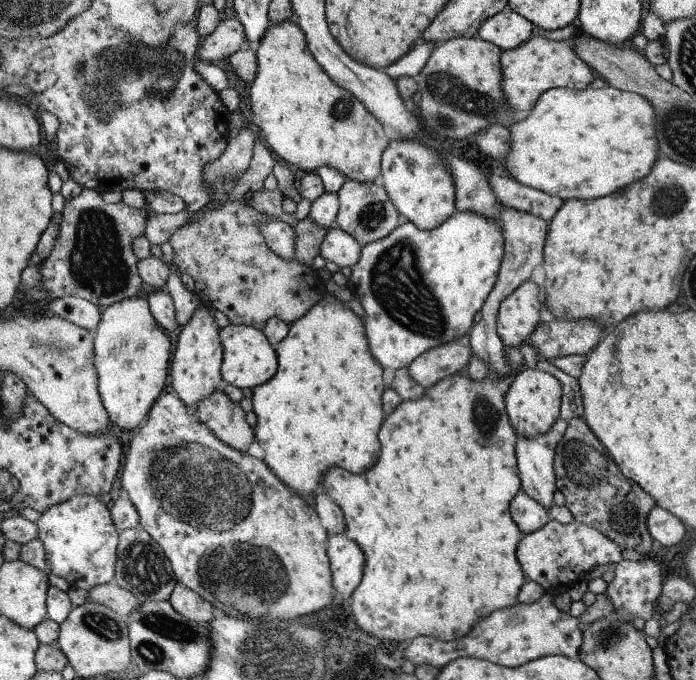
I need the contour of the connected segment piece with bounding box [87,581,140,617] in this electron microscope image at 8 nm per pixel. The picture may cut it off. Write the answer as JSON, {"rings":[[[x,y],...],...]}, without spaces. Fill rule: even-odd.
{"rings":[[[110,582],[96,585],[88,591],[87,602],[107,606],[119,615],[130,616],[138,608],[140,602],[137,598],[123,589],[118,583]]]}

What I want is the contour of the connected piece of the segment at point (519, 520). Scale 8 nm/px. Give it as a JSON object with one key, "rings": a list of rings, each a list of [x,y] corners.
{"rings":[[[522,490],[510,502],[510,514],[524,535],[540,530],[551,519],[547,508]]]}

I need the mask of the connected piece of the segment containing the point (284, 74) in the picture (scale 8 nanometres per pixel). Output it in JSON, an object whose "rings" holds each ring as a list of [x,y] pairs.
{"rings":[[[286,19],[279,23],[271,22],[269,29],[266,29],[264,36],[259,42],[260,46],[258,46],[258,50],[255,52],[257,56],[257,73],[252,84],[250,84],[250,102],[252,102],[252,114],[254,114],[252,126],[256,128],[256,131],[262,136],[262,139],[266,140],[266,144],[270,146],[284,162],[292,164],[292,166],[298,166],[300,170],[305,170],[307,173],[317,171],[321,166],[329,166],[344,173],[347,180],[350,179],[358,182],[374,181],[374,178],[381,173],[381,158],[389,143],[388,136],[386,136],[381,122],[365,108],[364,104],[362,104],[354,94],[338,86],[328,76],[328,73],[325,72],[322,66],[318,64],[318,61],[312,56],[304,31],[298,26],[295,20]]]}

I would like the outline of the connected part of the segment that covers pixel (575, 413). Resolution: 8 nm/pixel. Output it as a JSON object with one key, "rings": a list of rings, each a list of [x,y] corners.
{"rings":[[[538,360],[538,370],[554,375],[563,388],[561,398],[561,416],[560,418],[567,421],[574,417],[583,417],[585,406],[581,395],[581,386],[579,380],[560,370],[552,361]]]}

